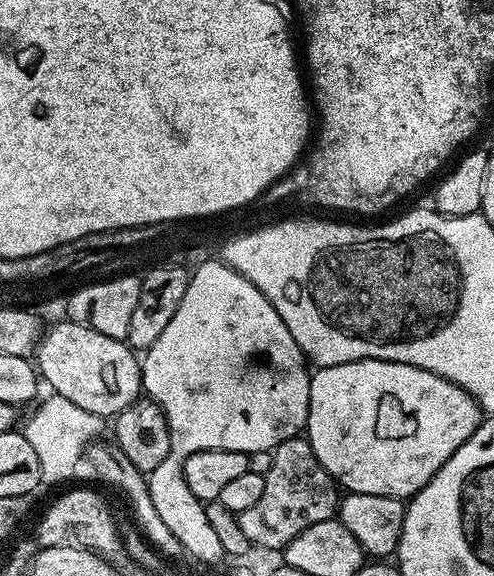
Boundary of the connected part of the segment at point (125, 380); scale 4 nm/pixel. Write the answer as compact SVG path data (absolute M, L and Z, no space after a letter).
M62 319L62 322L60 322L59 325L54 325L51 327L51 329L49 326L49 328L47 328L45 332L43 332L38 343L38 348L36 350L36 358L37 357L37 372L40 374L41 380L45 382L45 384L47 381L47 383L51 385L52 388L50 389L53 390L55 394L64 396L65 399L70 399L72 403L76 403L77 406L82 407L83 409L85 409L85 411L92 412L93 415L98 415L105 419L113 418L120 411L124 411L124 407L128 407L133 401L139 400L140 394L143 392L142 367L139 358L136 356L135 350L131 349L125 341L117 341L116 339L112 339L108 335L100 335L100 331L90 329L86 325L81 325L80 323L76 323L75 321L71 321L69 319Z

